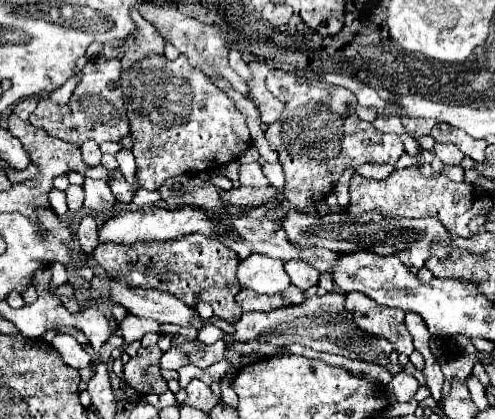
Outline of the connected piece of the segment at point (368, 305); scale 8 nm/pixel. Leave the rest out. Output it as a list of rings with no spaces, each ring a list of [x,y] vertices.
[[[344,302],[346,310],[350,310],[354,322],[360,318],[368,318],[368,326],[360,326],[362,332],[374,338],[386,338],[394,344],[394,350],[410,356],[414,352],[412,336],[404,326],[404,312],[388,306],[380,306],[378,302]]]

